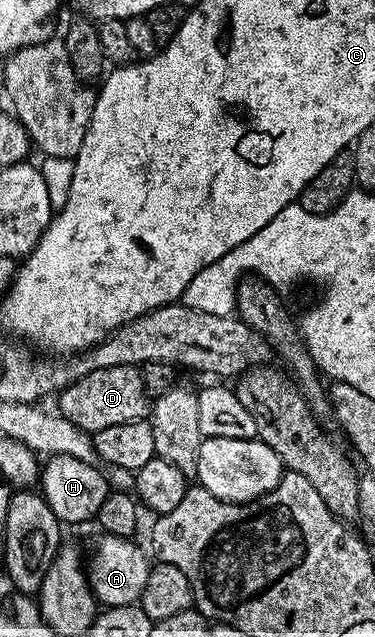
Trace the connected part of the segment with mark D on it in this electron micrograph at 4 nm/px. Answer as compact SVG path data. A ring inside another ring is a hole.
M111 366L101 370L89 370L89 374L81 382L63 387L64 403L58 407L63 417L85 432L95 432L102 428L110 428L113 424L143 422L151 415L154 402L141 374L141 367Z

